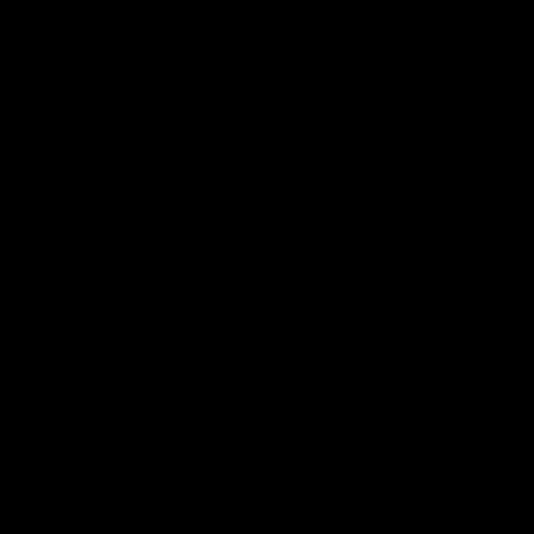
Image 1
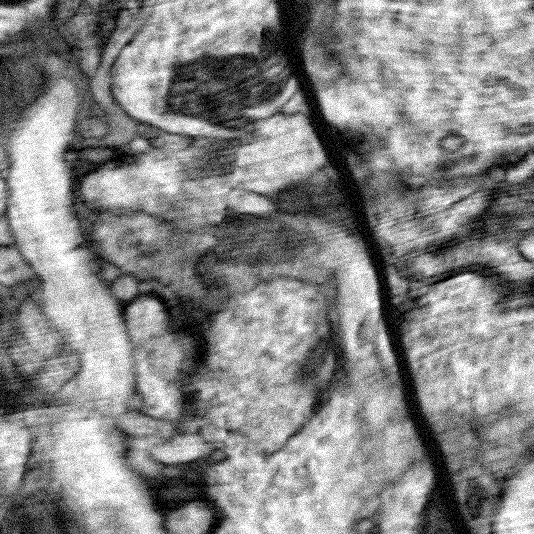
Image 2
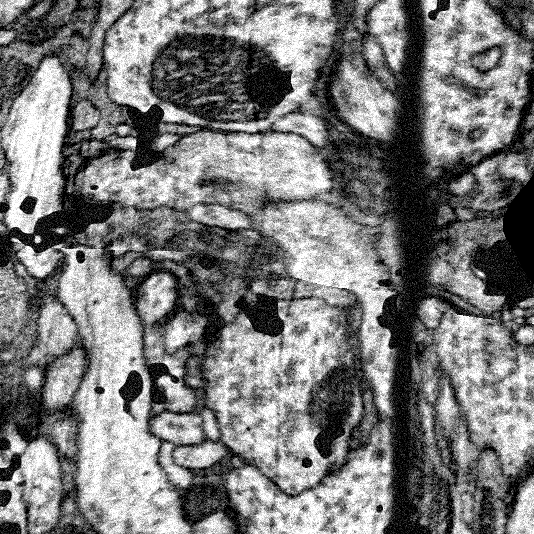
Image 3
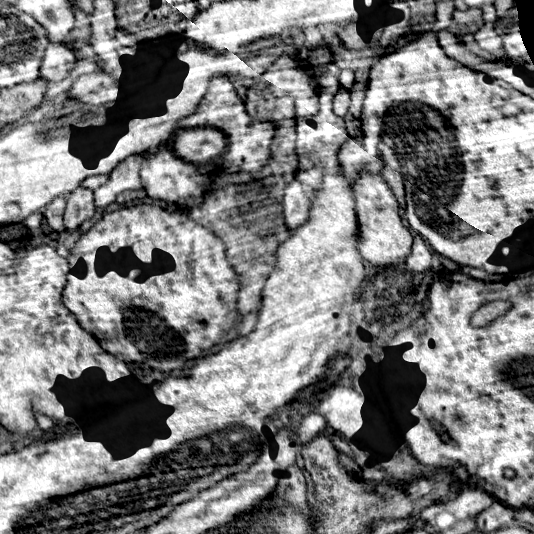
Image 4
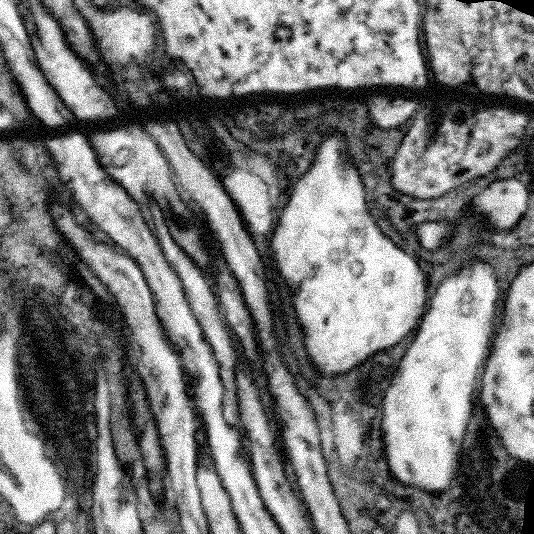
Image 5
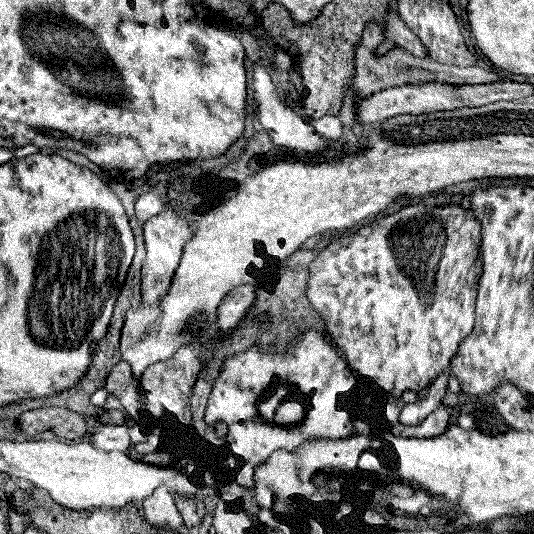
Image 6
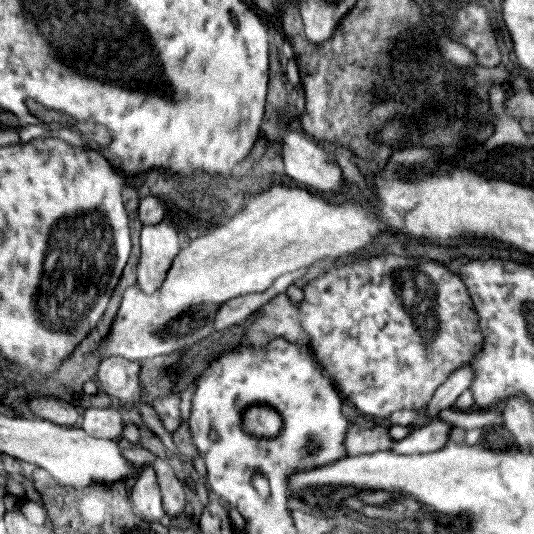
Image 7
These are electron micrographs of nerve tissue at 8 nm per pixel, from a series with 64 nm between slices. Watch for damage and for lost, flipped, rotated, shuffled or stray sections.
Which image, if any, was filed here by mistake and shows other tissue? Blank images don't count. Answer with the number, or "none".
5

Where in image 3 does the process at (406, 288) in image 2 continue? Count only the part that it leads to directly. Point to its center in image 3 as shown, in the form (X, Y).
(431, 315)

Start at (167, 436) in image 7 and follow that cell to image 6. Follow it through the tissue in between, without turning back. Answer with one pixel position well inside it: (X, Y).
(121, 382)

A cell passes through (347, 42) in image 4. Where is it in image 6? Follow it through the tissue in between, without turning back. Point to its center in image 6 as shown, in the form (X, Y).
(70, 425)

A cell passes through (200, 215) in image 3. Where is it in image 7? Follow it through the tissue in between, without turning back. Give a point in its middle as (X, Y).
(233, 312)

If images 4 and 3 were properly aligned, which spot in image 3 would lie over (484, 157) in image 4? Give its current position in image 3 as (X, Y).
(217, 15)

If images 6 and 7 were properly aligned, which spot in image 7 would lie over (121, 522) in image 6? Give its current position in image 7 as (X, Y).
(108, 506)

